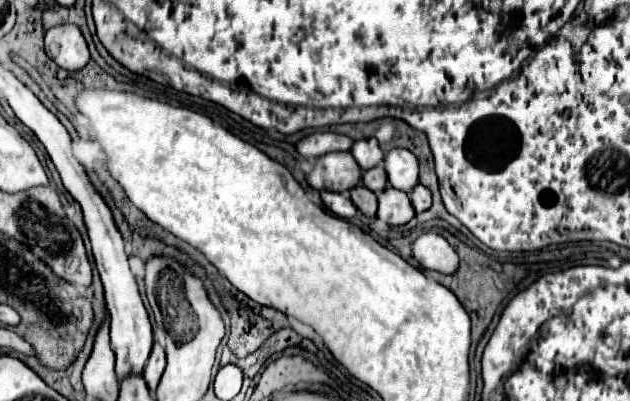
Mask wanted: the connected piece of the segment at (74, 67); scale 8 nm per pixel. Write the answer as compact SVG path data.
M74 24L56 26L46 32L46 54L68 72L82 70L90 60L86 40Z

